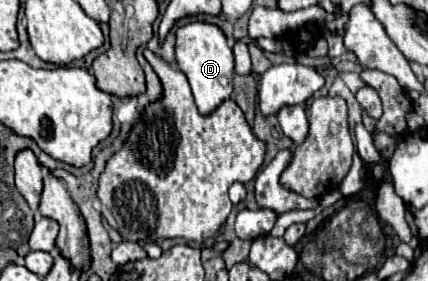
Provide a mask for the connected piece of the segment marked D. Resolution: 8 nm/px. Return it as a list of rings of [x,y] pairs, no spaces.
[[[191,21],[177,29],[175,33],[175,57],[179,69],[189,79],[195,103],[201,113],[211,113],[221,101],[229,99],[233,87],[233,49],[227,45],[227,39],[219,25],[205,21]]]

